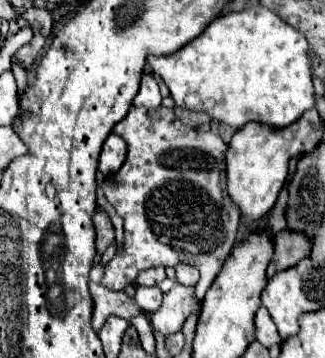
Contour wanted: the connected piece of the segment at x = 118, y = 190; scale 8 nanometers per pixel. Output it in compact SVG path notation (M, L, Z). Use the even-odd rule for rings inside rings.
M131 107L127 117L121 119L115 129L113 129L117 135L121 135L127 143L127 159L123 163L123 167L115 173L115 175L107 176L105 183L103 183L103 191L105 191L105 197L107 201L115 207L115 211L123 217L123 231L125 231L125 237L123 237L123 249L115 253L115 257L103 267L103 279L101 279L101 285L111 289L111 291L123 291L129 283L135 283L137 279L137 273L139 271L145 271L145 269L151 269L151 267L157 267L157 265L177 265L179 261L181 263L189 263L189 265L195 265L199 269L200 279L195 286L195 296L199 299L203 299L205 291L211 287L213 279L217 277L217 273L221 271L227 255L231 253L233 245L235 245L235 235L237 235L237 229L239 229L239 207L235 207L235 203L231 203L231 197L227 195L225 191L225 153L227 153L227 145L223 143L223 139L211 131L207 133L197 133L193 127L189 125L183 125L173 109L167 109L167 107L157 107L157 109L147 109L147 107Z

